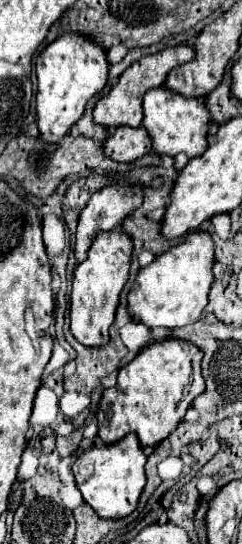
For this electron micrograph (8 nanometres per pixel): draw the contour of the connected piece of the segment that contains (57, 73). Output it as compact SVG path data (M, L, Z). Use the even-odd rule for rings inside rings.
M65 33L39 53L35 61L35 73L39 81L37 119L39 119L41 139L47 143L51 141L57 143L83 115L87 101L93 95L101 93L103 87L107 85L107 73L109 73L107 51L105 47L101 47L101 43L93 41L93 37L89 35Z

